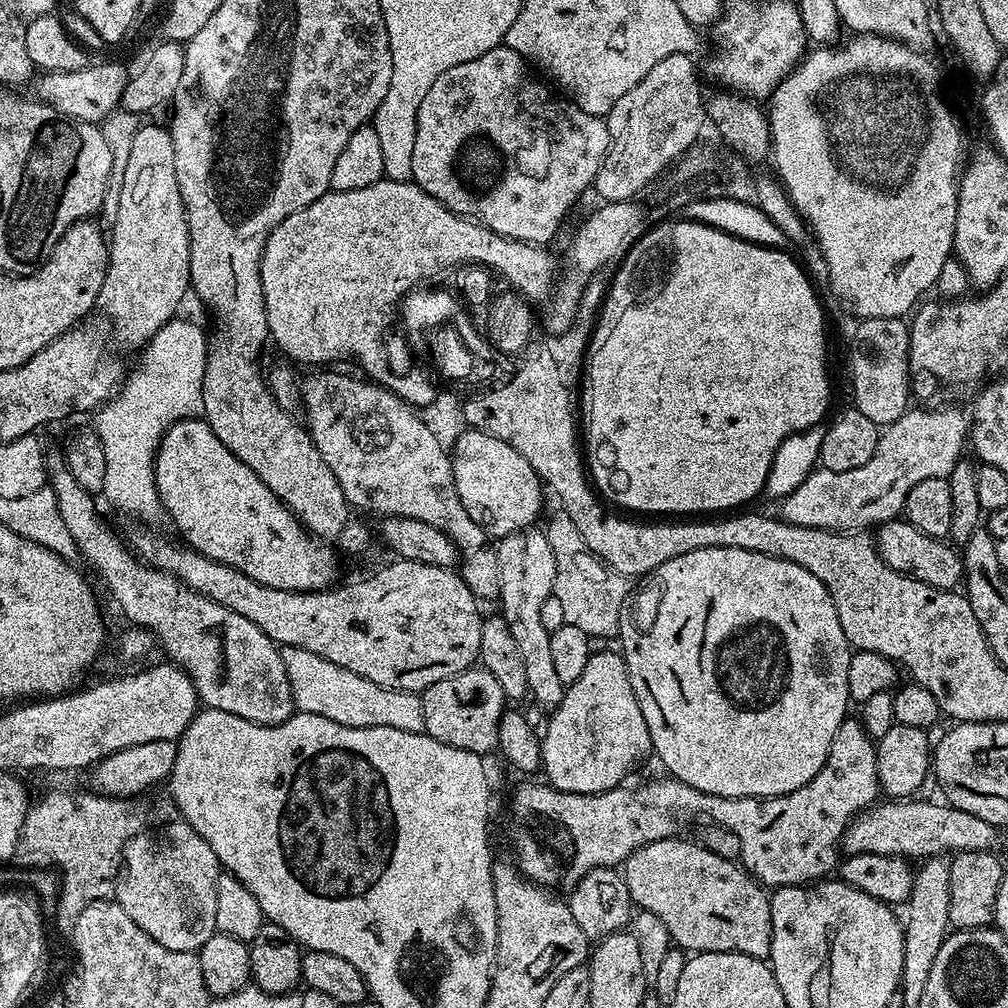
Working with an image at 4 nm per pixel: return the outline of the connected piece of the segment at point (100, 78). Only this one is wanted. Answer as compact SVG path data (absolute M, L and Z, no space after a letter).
M89 63L82 70L73 72L45 72L41 71L35 77L35 99L44 104L54 106L63 116L73 116L75 120L99 125L112 111L120 108L120 99L124 94L129 73L124 72L120 64L92 64Z

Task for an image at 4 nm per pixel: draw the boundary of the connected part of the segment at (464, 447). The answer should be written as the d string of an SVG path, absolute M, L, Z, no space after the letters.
M464 430L455 442L451 458L458 498L462 498L466 514L489 537L509 536L537 523L546 492L539 474L514 447L489 433Z

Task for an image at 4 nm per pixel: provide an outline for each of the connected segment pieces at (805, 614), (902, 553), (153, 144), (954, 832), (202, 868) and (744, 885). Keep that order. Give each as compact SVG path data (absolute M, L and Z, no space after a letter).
M707 548L690 550L690 554L682 554L682 558L670 558L670 562L662 562L662 566L649 572L637 584L640 585L637 588L635 585L629 591L620 607L618 641L628 667L630 682L634 686L634 694L638 698L638 706L642 706L642 718L646 718L646 726L650 730L654 756L672 771L669 773L675 779L711 796L767 798L790 794L806 786L806 782L810 782L810 778L822 770L826 754L830 754L830 742L834 742L834 734L838 734L842 722L849 715L850 705L846 678L850 675L853 649L846 634L842 634L838 610L834 610L834 602L824 583L814 578L810 570L802 570L802 566L789 560L770 558L766 554L737 548Z
M897 518L879 525L875 529L874 539L882 562L895 572L900 572L912 580L921 580L926 586L945 590L955 589L961 583L964 575L961 553L941 537L922 534L922 530L918 530L907 520Z
M144 124L132 136L128 157L124 160L124 177L116 196L116 221L110 228L108 269L102 290L96 299L99 311L104 311L116 323L116 340L124 348L143 349L162 326L166 326L180 311L190 285L190 230L182 194L178 190L178 174L174 170L174 142L171 131L160 124Z
M888 798L864 809L849 822L844 832L842 848L847 855L882 854L883 856L902 856L927 858L958 852L991 852L997 846L996 825L966 814L947 803L935 804L932 800L921 798Z
M177 821L168 825L159 838L148 835L148 832L141 832L125 844L114 898L126 914L159 945L179 952L198 952L217 933L215 908L218 899L218 878L222 869L209 843L190 827L187 821Z
M680 839L641 844L624 861L622 875L633 905L656 914L669 931L671 943L685 953L737 952L767 961L772 937L769 893L735 859L714 854L703 843Z

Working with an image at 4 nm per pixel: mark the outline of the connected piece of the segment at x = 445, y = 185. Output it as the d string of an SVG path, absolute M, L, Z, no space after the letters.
M501 46L494 50L486 50L486 54L482 54L478 58L470 58L470 62L462 62L462 66L450 66L450 70L446 70L446 74L438 74L438 78L434 78L434 86L430 86L426 98L422 98L422 106L418 106L412 180L419 188L426 190L426 194L438 198L438 202L442 202L452 212L479 220L490 230L511 240L525 240L527 244L544 246L549 243L547 240L555 238L556 231L563 226L568 211L579 202L580 195L587 188L589 191L595 185L596 175L602 166L604 155L607 154L612 143L605 117L586 114L586 110L582 110L563 95L557 94L547 83L545 83L546 85L539 84L528 71L530 68L523 56L518 55L507 46Z

